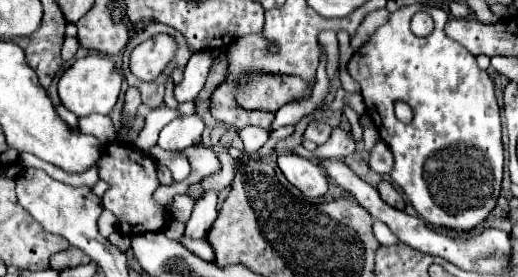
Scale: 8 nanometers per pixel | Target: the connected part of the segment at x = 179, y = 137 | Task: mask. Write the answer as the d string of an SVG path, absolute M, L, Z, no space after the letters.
M198 115L178 117L160 131L158 145L169 151L182 151L194 145L204 131L204 121Z

